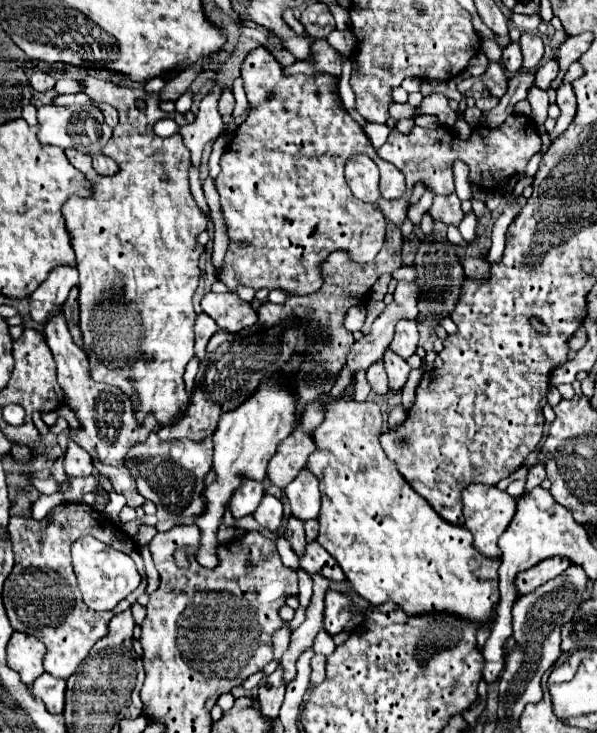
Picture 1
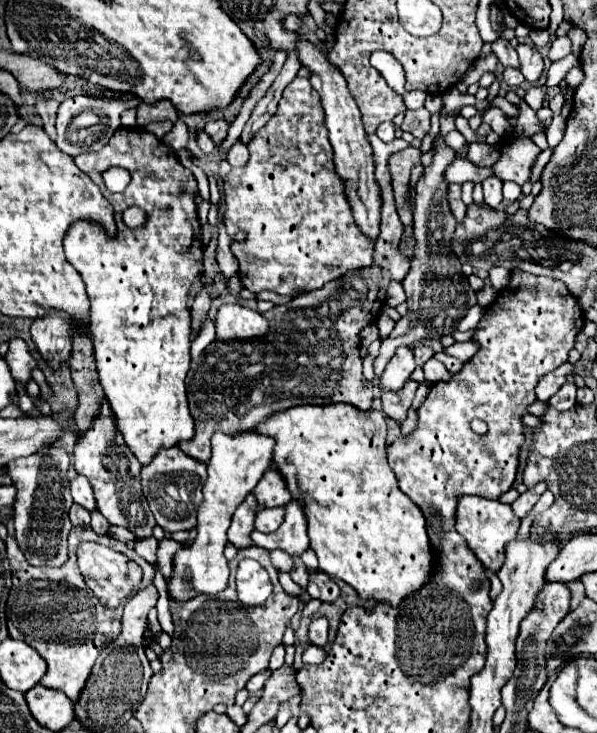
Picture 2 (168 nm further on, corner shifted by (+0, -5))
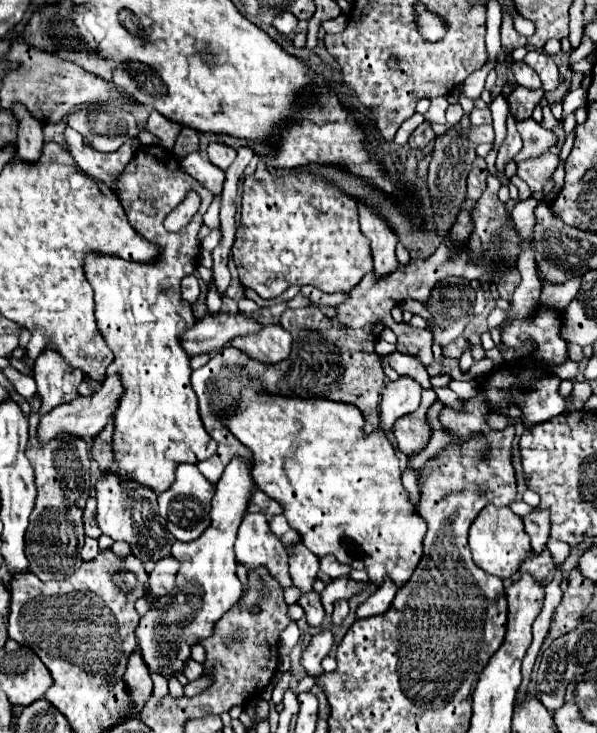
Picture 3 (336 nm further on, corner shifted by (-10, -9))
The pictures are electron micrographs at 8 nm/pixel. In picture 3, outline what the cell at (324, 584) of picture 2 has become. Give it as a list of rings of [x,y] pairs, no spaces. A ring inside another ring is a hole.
[[[340,599],[338,603],[334,603],[334,613],[332,613],[332,621],[334,621],[336,625],[340,625],[340,623],[342,623],[344,619],[346,619],[348,611],[350,611],[350,607],[348,607],[348,601],[346,601],[346,599]]]

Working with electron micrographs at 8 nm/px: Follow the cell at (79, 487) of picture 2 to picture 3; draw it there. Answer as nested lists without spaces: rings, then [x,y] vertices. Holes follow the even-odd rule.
[[[90,497],[86,501],[86,511],[84,511],[84,531],[86,535],[98,539],[102,535],[102,531],[98,531],[98,523],[94,519],[94,507],[96,507],[96,499]]]

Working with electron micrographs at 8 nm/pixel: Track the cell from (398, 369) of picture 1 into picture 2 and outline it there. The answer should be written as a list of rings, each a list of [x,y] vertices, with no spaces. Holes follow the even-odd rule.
[[[408,381],[404,385],[404,391],[398,391],[398,393],[386,391],[386,393],[382,393],[382,411],[384,411],[384,415],[390,417],[392,421],[396,421],[398,425],[404,423],[416,389],[418,389],[418,383],[416,381]]]

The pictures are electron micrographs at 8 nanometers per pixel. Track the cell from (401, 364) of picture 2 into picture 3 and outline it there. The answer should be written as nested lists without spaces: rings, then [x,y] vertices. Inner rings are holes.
[[[400,375],[396,381],[388,381],[382,389],[380,401],[380,429],[388,431],[394,421],[406,413],[412,413],[420,405],[420,383],[408,375]]]

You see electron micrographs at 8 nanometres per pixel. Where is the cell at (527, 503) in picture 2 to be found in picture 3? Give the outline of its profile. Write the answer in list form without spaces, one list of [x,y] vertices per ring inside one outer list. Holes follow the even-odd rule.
[[[534,507],[528,515],[522,517],[524,519],[524,529],[532,539],[532,549],[536,553],[542,551],[542,547],[548,541],[548,533],[550,533],[550,511],[542,511],[540,507]]]

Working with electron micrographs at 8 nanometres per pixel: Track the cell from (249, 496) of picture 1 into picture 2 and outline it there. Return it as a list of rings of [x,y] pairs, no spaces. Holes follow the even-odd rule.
[[[252,493],[242,501],[242,505],[234,511],[232,525],[228,529],[228,543],[232,543],[236,549],[252,547],[254,541],[250,533],[254,531],[254,515],[256,515],[256,499],[252,499]]]

